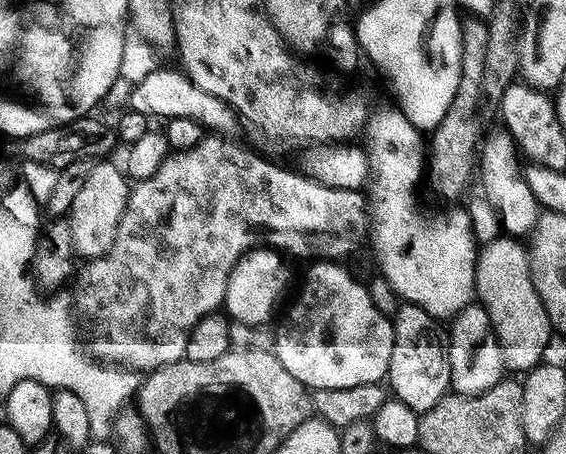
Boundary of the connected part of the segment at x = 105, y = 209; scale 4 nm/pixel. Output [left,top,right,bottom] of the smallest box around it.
[68,160,131,260]

